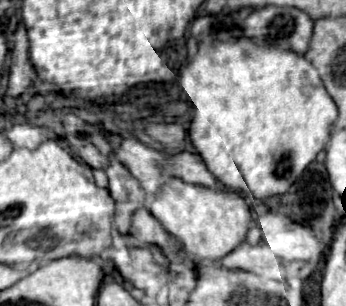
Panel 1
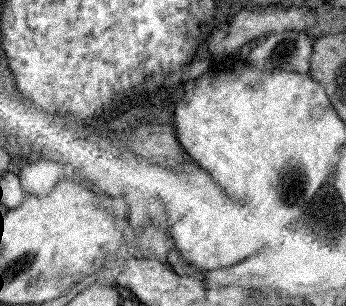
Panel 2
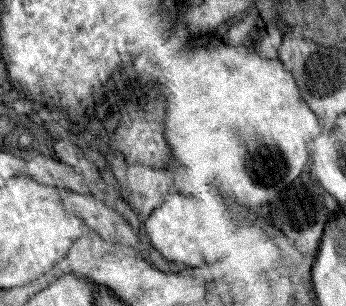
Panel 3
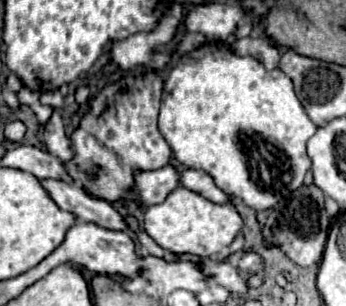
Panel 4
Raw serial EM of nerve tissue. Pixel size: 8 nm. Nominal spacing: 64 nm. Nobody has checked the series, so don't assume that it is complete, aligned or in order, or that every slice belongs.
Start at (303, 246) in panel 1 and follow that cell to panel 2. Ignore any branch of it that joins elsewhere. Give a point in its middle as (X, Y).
(299, 268)

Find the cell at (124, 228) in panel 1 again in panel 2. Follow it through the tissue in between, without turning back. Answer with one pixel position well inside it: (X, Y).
(144, 212)

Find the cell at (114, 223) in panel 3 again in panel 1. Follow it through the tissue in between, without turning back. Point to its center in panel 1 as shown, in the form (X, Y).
(146, 229)

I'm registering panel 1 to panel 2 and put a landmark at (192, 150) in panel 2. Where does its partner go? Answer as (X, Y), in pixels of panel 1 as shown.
(198, 142)

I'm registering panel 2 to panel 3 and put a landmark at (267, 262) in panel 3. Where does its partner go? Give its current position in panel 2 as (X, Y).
(310, 286)

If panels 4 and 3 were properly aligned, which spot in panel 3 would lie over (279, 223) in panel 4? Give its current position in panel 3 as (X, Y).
(272, 215)

